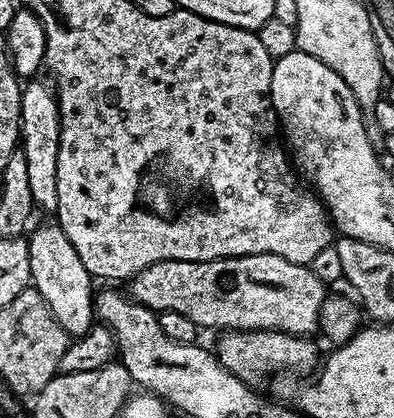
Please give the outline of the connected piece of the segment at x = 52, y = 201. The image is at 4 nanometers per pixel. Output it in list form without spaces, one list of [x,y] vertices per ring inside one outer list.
[[[32,79],[22,89],[19,148],[26,155],[26,168],[30,178],[30,195],[37,210],[55,214],[58,207],[58,143],[60,142],[60,112],[55,88],[47,80]]]

